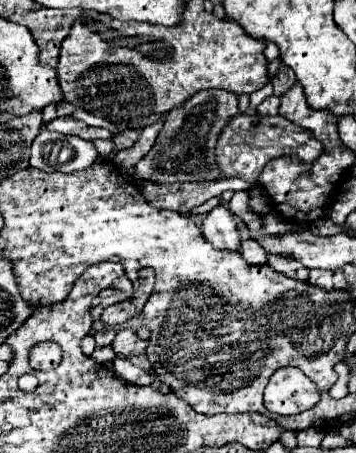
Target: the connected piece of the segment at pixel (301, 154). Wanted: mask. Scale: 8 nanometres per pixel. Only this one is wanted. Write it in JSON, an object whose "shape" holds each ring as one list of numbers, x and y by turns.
{"shape":[[239,113,229,119,227,127,219,133,219,143,215,145,215,163,223,177,239,177,247,183,255,183,263,167,277,157,295,157,303,165,311,165,323,153,323,143,319,143,311,131,287,121,281,115,257,115]]}

